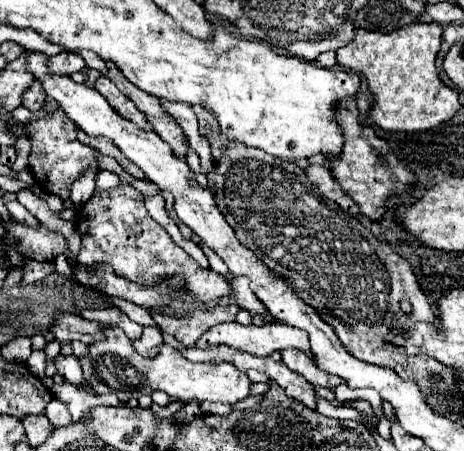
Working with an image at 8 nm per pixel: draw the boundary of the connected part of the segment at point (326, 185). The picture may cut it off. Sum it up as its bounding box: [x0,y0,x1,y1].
[307,166,359,216]

